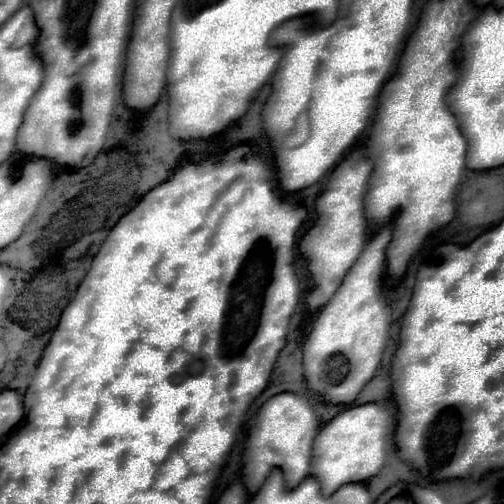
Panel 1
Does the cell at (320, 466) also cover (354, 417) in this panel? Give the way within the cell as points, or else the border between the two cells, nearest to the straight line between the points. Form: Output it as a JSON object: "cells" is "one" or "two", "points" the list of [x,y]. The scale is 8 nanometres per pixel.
{"cells":"one","points":[[337,465],[355,442]]}

